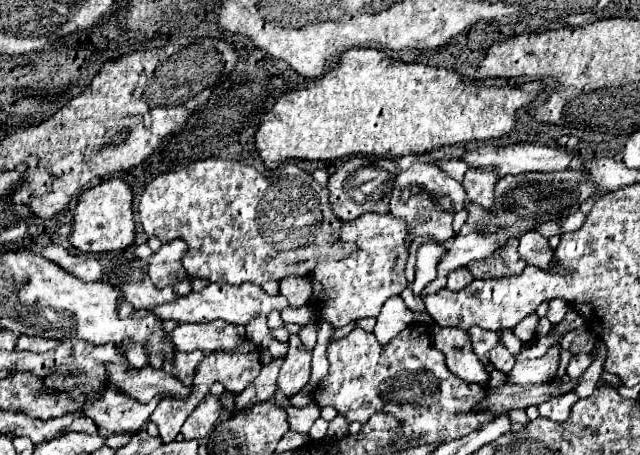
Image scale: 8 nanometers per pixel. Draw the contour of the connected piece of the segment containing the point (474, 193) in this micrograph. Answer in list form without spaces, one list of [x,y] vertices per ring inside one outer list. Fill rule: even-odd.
[[[469,168],[463,178],[467,198],[479,206],[491,208],[497,180],[499,176],[493,172],[493,168]]]

